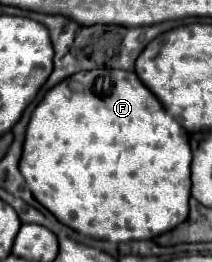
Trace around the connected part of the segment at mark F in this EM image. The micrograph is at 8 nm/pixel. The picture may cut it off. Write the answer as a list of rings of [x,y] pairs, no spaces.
[[[97,69],[97,71],[81,71],[77,75],[71,75],[69,79],[55,85],[43,101],[37,105],[37,109],[31,115],[27,137],[23,145],[23,157],[19,163],[19,169],[33,193],[33,197],[47,207],[63,225],[95,237],[95,239],[107,239],[107,241],[133,241],[133,239],[153,239],[161,233],[167,233],[175,229],[179,223],[183,223],[189,215],[189,197],[191,197],[191,147],[189,147],[189,135],[187,131],[161,107],[159,99],[137,79],[133,71],[109,71],[109,69]]]

